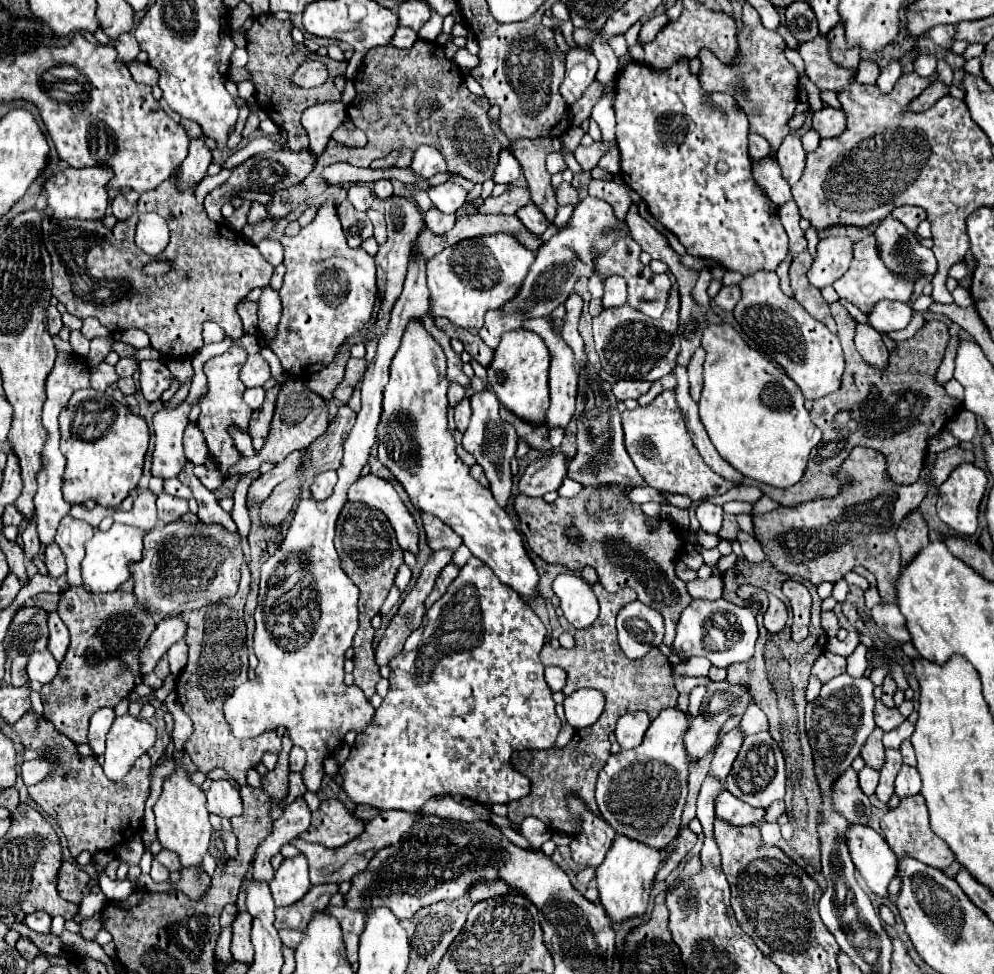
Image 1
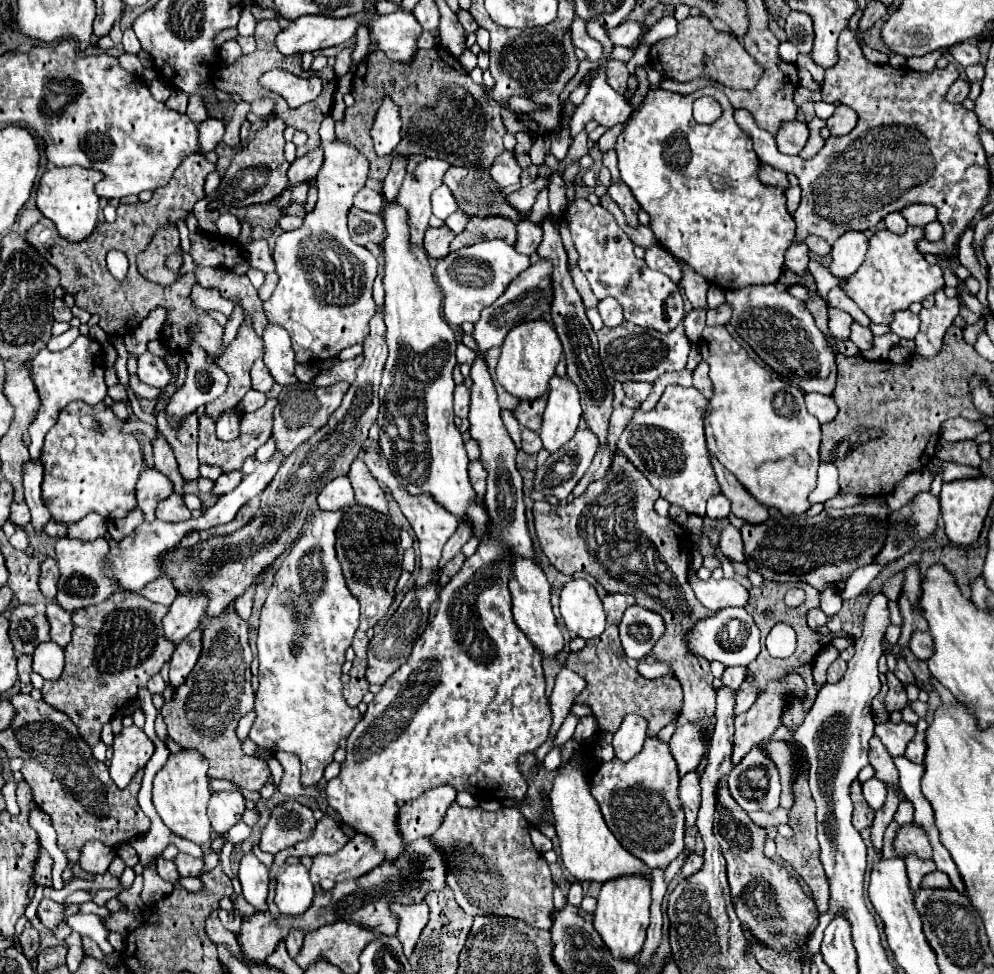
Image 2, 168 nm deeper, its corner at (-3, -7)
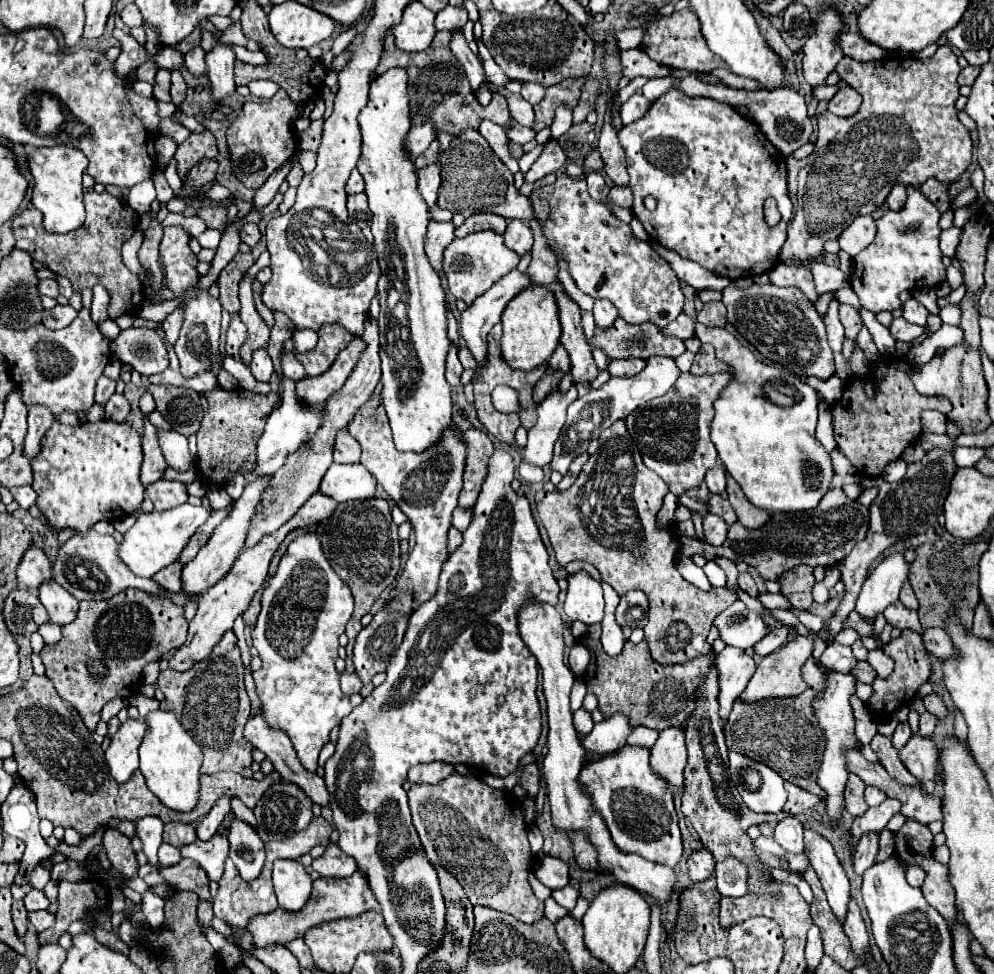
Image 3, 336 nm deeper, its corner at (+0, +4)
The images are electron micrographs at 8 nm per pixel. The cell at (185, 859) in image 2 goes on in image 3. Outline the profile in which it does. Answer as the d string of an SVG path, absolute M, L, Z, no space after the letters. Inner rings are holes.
M215 835L209 841L195 841L181 847L181 857L197 861L205 869L205 873L209 873L211 881L219 881L225 859L229 857L229 841L223 835Z

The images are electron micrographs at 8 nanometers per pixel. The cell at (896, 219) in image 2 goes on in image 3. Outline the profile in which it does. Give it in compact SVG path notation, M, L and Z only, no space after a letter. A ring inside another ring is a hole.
M895 185L891 195L887 197L887 205L891 211L897 211L897 209L903 209L905 205L905 185Z

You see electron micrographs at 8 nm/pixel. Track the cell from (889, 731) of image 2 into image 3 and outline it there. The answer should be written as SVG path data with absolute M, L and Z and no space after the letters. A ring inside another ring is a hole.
M905 721L905 723L899 723L897 725L897 729L895 729L895 733L893 733L893 747L895 749L901 749L909 739L911 739L911 729L909 729L909 723Z

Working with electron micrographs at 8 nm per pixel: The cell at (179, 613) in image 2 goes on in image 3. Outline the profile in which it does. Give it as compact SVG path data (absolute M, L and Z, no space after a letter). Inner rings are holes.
M263 477L263 479L257 479L257 481L245 485L245 491L235 501L235 507L233 507L231 515L213 531L211 539L197 553L197 557L193 561L189 561L189 565L183 567L183 573L181 573L181 583L183 583L181 591L183 593L203 593L205 589L209 589L217 581L221 581L221 577L225 577L225 573L229 573L237 553L243 549L243 541L245 541L245 535L247 535L247 529L249 529L249 519L261 505L261 491L263 491L267 481L269 481L269 477Z

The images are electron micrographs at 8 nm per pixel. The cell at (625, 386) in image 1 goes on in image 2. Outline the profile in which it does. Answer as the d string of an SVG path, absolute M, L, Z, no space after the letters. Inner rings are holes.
M624 382L622 388L624 388L626 396L636 402L644 402L648 398L648 394L652 392L652 384L648 384L648 382Z

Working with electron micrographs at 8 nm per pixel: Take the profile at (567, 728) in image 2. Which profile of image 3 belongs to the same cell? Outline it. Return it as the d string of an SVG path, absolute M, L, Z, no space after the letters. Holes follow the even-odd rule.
M576 679L570 693L570 706L572 711L576 711L582 707L586 693L587 688L585 683Z

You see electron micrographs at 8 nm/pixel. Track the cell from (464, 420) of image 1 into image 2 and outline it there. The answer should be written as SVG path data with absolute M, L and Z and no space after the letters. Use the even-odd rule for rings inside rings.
M458 384L454 390L454 412L458 418L466 418L470 408L470 390L464 384Z

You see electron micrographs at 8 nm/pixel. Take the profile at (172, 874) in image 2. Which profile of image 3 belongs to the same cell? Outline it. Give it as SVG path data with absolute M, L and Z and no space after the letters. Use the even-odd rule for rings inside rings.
M161 843L159 847L159 863L163 867L169 867L169 865L175 865L181 861L181 855L179 855L179 849L169 845L169 843Z

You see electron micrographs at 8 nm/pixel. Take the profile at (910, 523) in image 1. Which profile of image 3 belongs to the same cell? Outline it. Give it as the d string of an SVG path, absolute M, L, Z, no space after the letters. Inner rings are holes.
M907 629L901 633L901 637L893 639L889 645L883 647L883 651L895 661L895 669L891 673L891 677L887 679L875 679L873 681L873 697L867 703L867 709L877 717L887 717L891 715L899 705L905 705L911 701L911 697L915 695L915 691L919 689L919 685L923 685L929 675L931 675L931 661L929 661L929 653L925 651L923 643L921 643L921 635L913 629Z

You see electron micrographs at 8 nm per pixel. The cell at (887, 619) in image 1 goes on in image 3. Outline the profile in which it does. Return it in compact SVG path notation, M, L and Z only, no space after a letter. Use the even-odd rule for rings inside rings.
M933 627L933 629L925 629L923 631L923 645L925 649L939 657L939 659L945 659L945 657L953 657L953 643L949 639L949 635L945 633L945 629L939 629L939 627Z

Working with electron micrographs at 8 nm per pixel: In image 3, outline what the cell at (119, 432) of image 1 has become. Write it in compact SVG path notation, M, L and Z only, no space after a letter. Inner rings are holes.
M57 419L49 427L41 441L39 455L31 461L33 467L33 489L39 495L37 507L47 517L47 521L55 529L71 527L77 533L87 533L97 521L117 521L121 517L133 515L141 501L145 487L139 481L139 467L143 461L141 453L141 437L129 423L115 423L111 419L101 421L87 421L81 425L63 425Z

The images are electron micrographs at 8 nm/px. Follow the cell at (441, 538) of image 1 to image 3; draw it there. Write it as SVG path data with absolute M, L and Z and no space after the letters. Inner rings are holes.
M375 395L355 413L355 419L349 423L349 433L361 445L361 465L377 479L377 483L389 493L389 497L401 507L413 525L417 543L407 559L403 573L397 579L397 587L389 593L385 605L403 613L411 613L437 591L437 579L447 559L447 531L451 527L451 513L457 507L457 497L463 485L465 443L461 435L451 429L435 449L425 453L397 451L391 439L391 429L381 397Z

